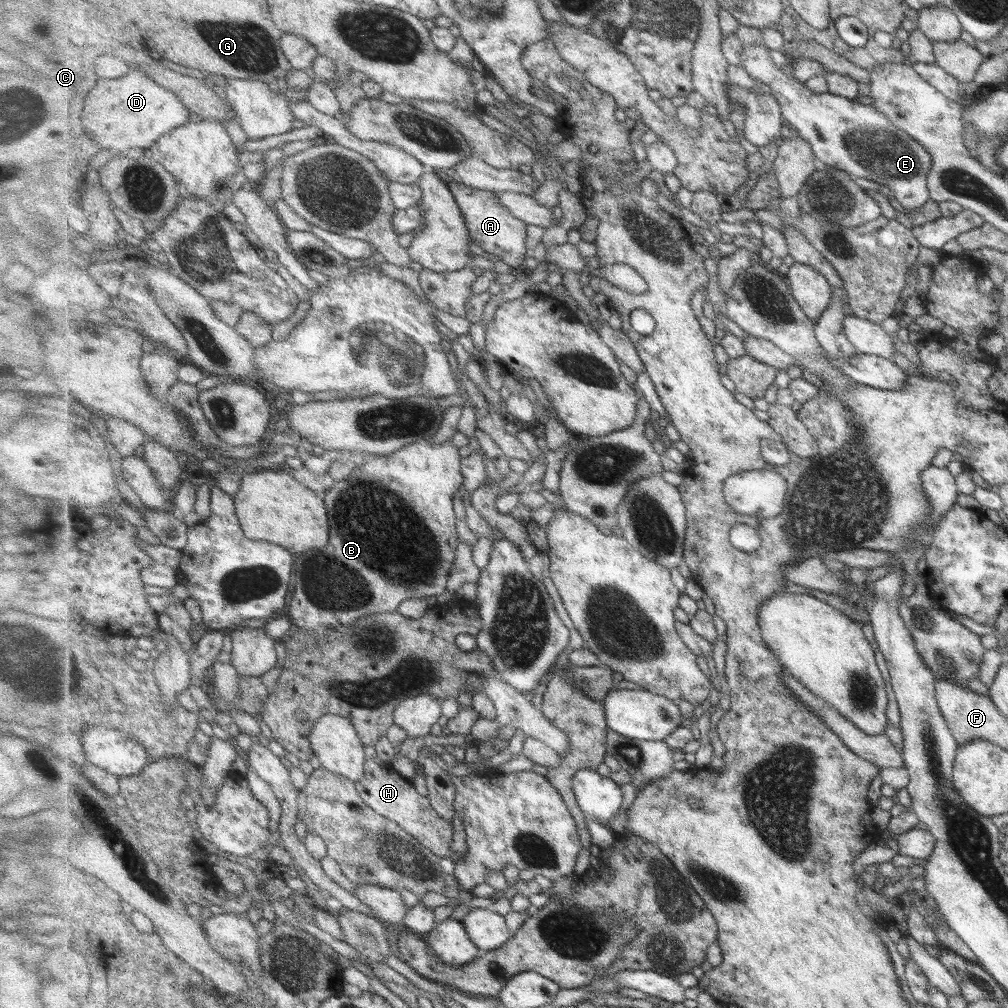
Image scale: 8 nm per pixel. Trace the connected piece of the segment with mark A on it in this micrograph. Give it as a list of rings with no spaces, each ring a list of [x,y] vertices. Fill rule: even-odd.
[[[457,180],[449,182],[449,186],[461,207],[474,243],[487,253],[499,256],[502,263],[507,265],[511,271],[523,270],[525,256],[527,256],[527,223],[519,220],[519,217],[516,217],[494,192],[471,188]]]

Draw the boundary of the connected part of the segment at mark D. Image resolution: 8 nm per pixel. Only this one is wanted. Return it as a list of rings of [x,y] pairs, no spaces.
[[[131,72],[117,80],[99,80],[87,100],[91,100],[87,104],[87,132],[103,150],[150,149],[163,135],[189,122],[189,111],[183,101],[170,89],[155,83],[146,72]]]

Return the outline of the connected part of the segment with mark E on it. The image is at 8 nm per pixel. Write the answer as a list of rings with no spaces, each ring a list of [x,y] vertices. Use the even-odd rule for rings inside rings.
[[[765,45],[742,48],[741,65],[749,75],[767,85],[782,108],[785,123],[797,129],[811,143],[820,165],[843,169],[851,176],[887,186],[905,210],[915,210],[930,202],[928,176],[932,156],[919,141],[891,124],[874,105],[861,104],[835,93],[816,93],[786,71],[785,64],[773,63]]]

